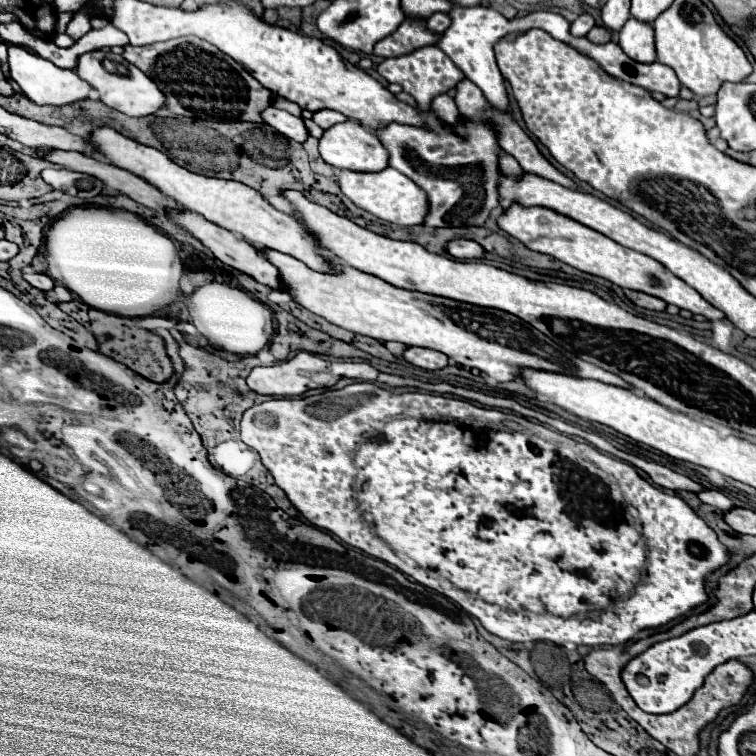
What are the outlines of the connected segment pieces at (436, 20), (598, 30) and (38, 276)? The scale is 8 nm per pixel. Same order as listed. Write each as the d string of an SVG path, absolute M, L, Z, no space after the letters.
M434 13L434 15L428 19L428 27L430 27L430 31L444 33L444 31L450 27L450 17L448 17L446 13Z
M592 27L586 35L592 43L608 43L610 41L610 33L604 27Z
M28 273L28 275L24 275L24 279L26 279L32 287L36 287L36 289L40 289L40 291L52 291L52 289L54 289L52 279L50 279L48 275L44 275L44 273Z

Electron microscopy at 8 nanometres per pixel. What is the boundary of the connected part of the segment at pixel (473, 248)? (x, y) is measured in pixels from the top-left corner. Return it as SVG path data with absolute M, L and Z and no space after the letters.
M452 239L446 243L446 253L456 257L456 259L478 259L484 255L484 249L474 241Z

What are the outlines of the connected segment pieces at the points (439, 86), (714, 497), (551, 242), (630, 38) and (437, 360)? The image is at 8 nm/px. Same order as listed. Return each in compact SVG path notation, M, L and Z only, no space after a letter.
M422 47L406 55L406 93L416 99L418 109L430 111L436 95L454 89L466 75L438 47Z
M704 489L704 491L696 493L696 495L698 495L698 499L702 503L708 503L708 505L720 509L720 511L728 511L728 509L734 507L734 503L722 491L718 491L718 489Z
M512 205L506 213L498 217L498 225L518 241L522 241L528 249L550 255L562 263L568 263L570 267L576 267L584 273L602 277L612 281L614 285L622 289L634 289L642 291L648 295L654 295L666 303L672 303L680 309L686 309L694 315L704 315L708 321L718 321L726 319L726 315L718 309L714 309L704 297L700 297L690 285L686 285L682 279L674 277L664 265L658 261L640 255L638 251L630 251L616 241L608 239L606 235L592 231L590 227L584 227L576 221L570 221L568 217L554 213L544 207L522 207L522 205Z
M628 19L626 25L620 29L620 43L622 51L638 63L654 63L656 49L654 49L654 29L650 23L642 23L636 19Z
M406 347L406 351L402 353L402 357L426 371L436 371L436 369L444 369L448 365L448 357L444 353L426 349L426 347Z

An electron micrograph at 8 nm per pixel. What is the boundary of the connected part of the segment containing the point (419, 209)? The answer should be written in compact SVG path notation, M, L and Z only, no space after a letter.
M388 167L380 173L352 173L352 171L340 171L340 189L342 193L360 209L366 209L368 213L376 215L378 219L402 225L402 227L412 227L412 225L422 225L424 217L428 213L428 197L426 191L420 189L412 179L402 175L400 171Z

